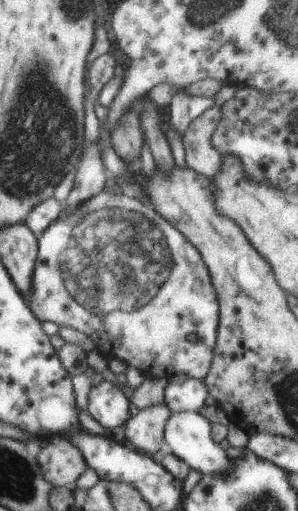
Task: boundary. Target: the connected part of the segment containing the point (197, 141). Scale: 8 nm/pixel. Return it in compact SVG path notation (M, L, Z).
M237 84L219 87L219 91L212 96L213 105L193 119L182 136L186 167L209 179L219 175L222 168L219 153L211 147L211 133L219 121L222 105L229 101L239 88Z

